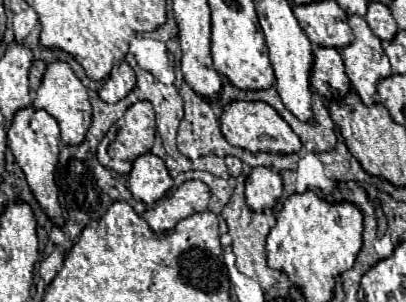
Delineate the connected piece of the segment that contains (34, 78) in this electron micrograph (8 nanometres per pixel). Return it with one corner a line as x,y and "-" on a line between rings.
35,61
35,63
31,65
31,71
29,71
29,83
31,83
29,89
31,89
31,93
39,89
41,79
43,79
43,73
45,73
45,63
43,63
43,61

